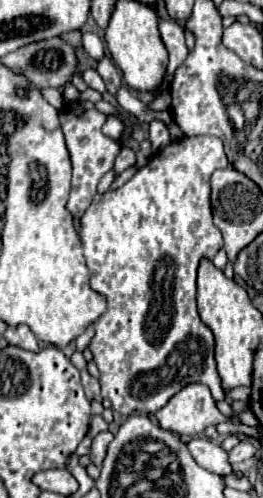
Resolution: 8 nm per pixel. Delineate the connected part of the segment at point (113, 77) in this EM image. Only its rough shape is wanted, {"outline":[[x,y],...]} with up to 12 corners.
{"outline":[[109,54],[99,60],[97,72],[115,94],[121,86],[121,70]]}

